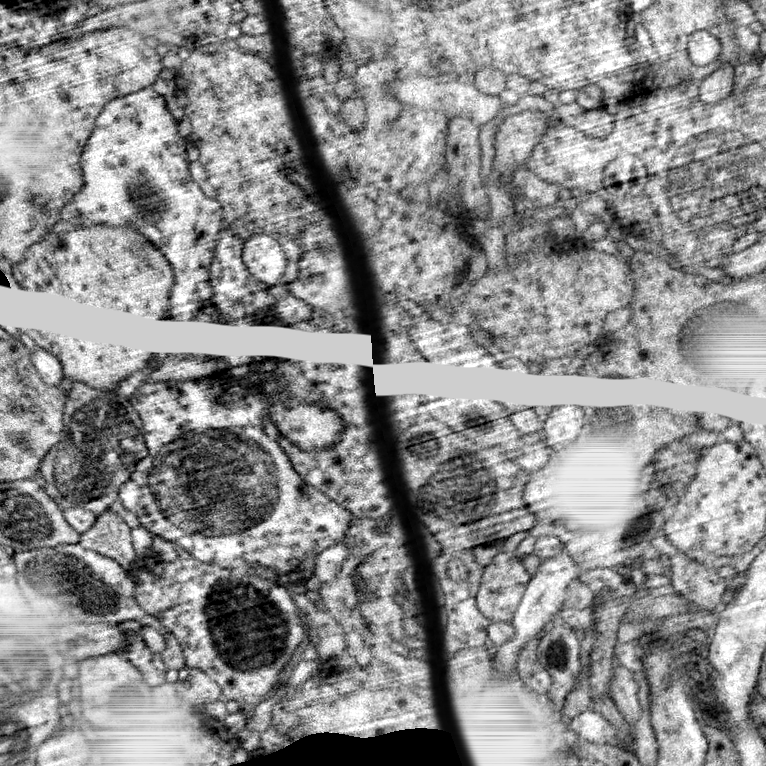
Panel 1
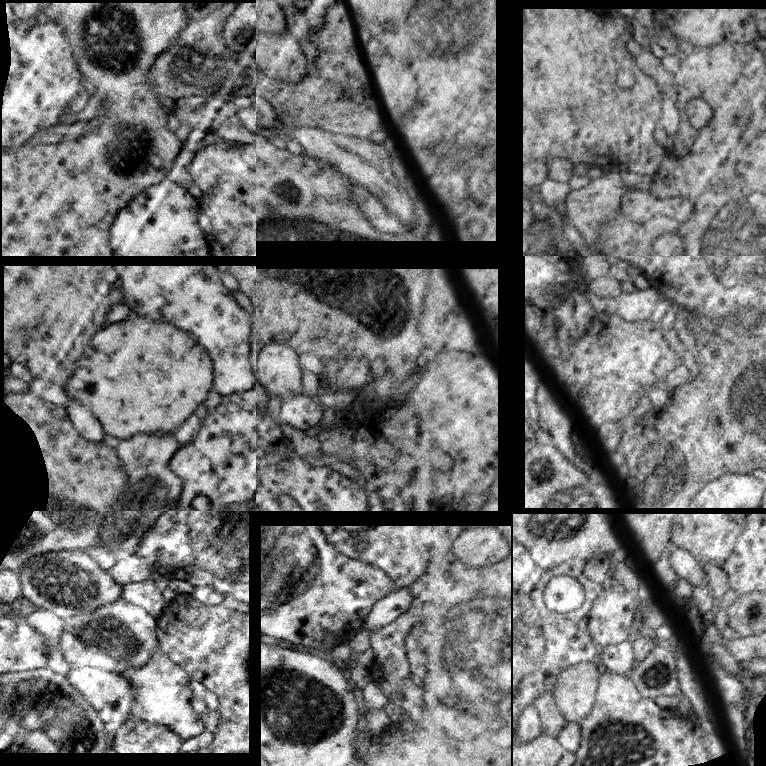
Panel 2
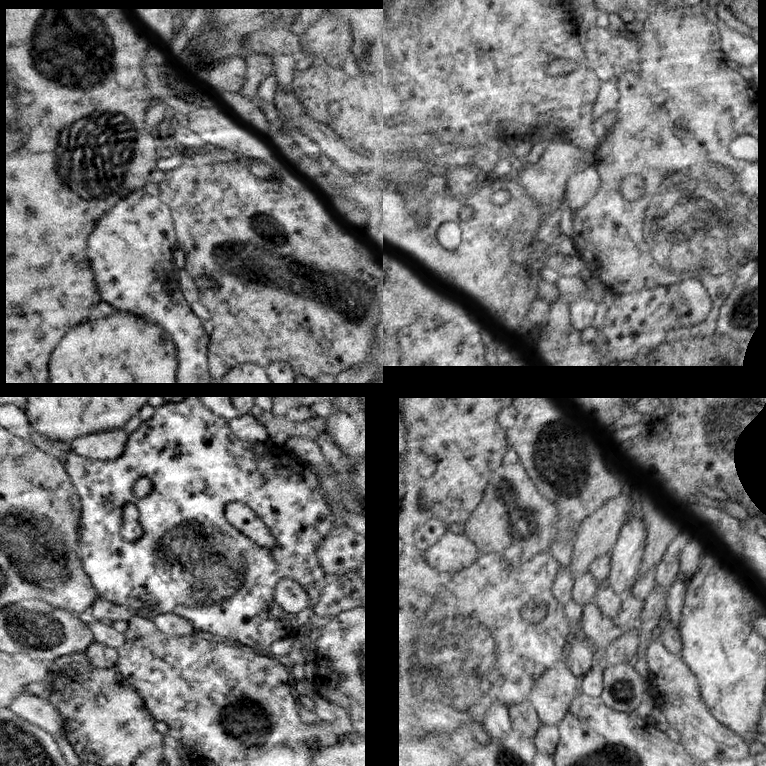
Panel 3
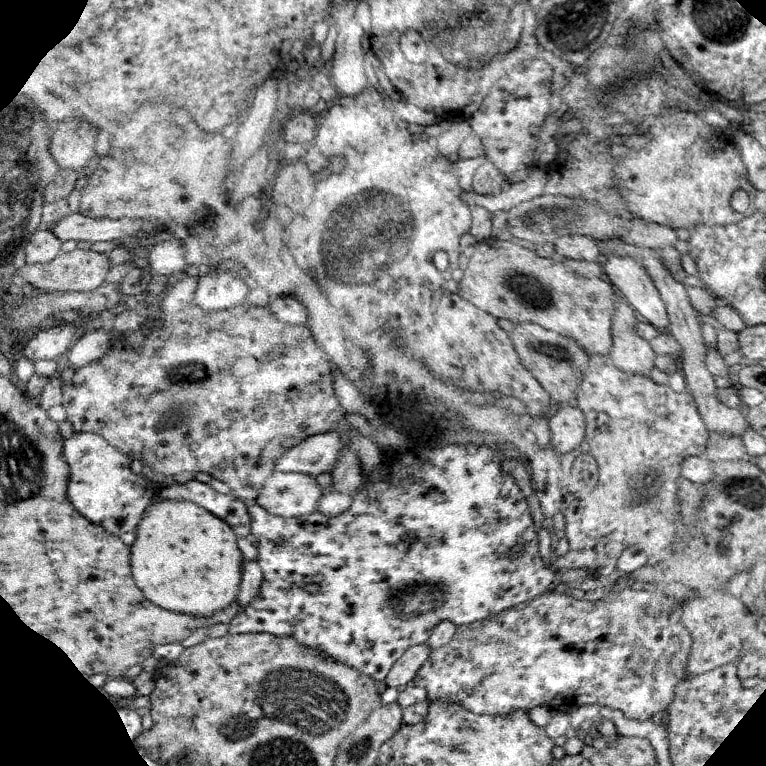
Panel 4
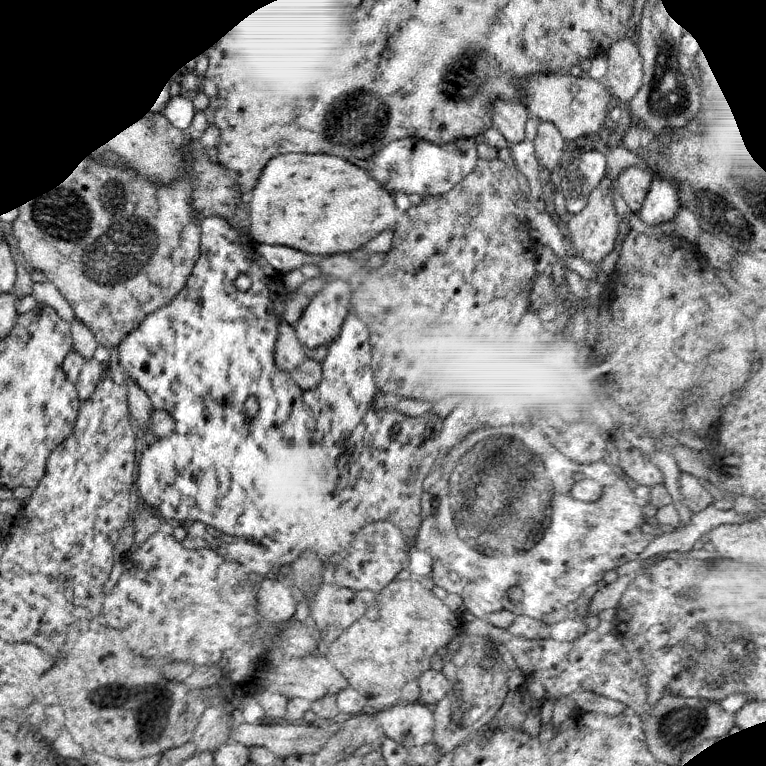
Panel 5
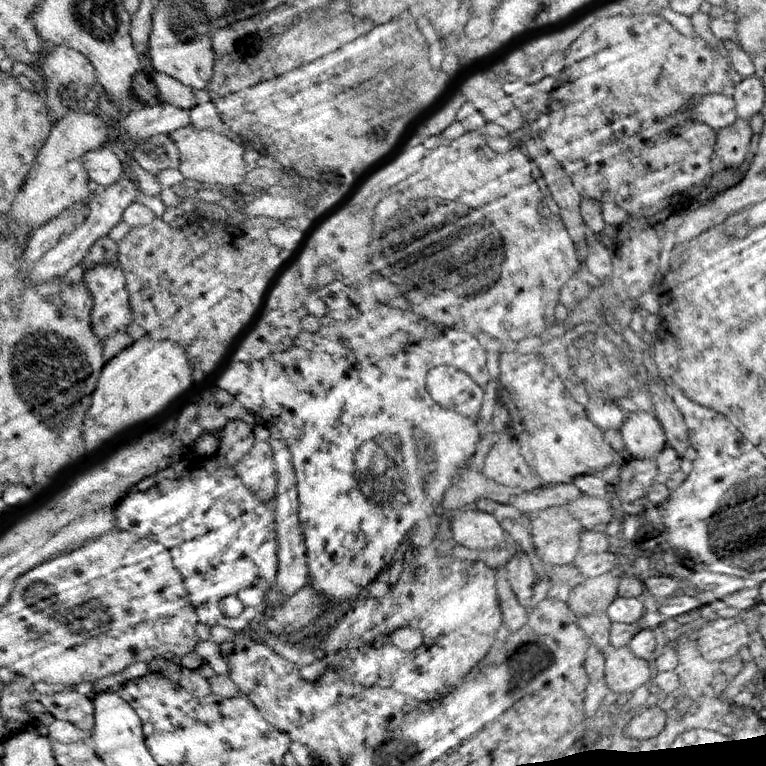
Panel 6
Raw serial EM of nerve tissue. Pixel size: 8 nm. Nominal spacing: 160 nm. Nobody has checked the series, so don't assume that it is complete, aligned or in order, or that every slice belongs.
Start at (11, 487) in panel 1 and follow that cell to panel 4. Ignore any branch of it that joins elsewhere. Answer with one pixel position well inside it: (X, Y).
(357, 753)

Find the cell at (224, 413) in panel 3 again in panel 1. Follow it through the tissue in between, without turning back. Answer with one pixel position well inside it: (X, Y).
(262, 257)

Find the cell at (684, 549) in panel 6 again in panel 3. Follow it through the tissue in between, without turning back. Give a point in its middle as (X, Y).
(718, 616)

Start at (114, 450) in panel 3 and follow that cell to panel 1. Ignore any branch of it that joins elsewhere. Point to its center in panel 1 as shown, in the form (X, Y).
(102, 441)

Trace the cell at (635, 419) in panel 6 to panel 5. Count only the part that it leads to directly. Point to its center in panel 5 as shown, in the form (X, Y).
(413, 726)

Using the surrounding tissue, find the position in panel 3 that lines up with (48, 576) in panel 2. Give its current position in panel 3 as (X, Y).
(7, 615)

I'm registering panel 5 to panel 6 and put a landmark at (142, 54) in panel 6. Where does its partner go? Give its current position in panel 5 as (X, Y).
(652, 149)

